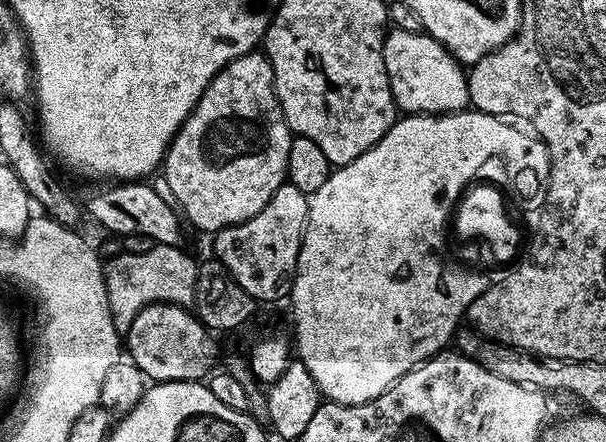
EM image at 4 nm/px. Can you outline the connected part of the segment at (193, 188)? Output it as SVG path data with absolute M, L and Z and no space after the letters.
M255 51L246 53L240 59L236 59L232 63L225 65L212 79L212 83L208 83L204 95L198 100L196 107L190 112L186 122L178 128L178 133L174 136L170 150L166 152L164 176L178 200L177 208L180 210L181 216L185 218L187 222L190 220L196 228L203 229L207 235L213 235L217 233L218 230L228 227L229 225L244 223L248 219L252 219L252 215L256 215L263 209L268 203L268 199L272 199L274 192L286 181L288 147L290 146L291 136L290 125L287 123L286 117L282 113L282 108L278 102L278 97L274 93L274 72L272 71L269 61L266 60L265 52Z

